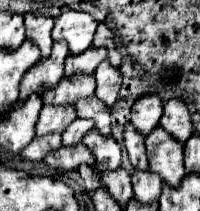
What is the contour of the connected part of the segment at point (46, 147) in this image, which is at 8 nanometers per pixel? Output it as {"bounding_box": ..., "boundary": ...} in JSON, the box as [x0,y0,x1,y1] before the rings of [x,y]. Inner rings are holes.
{"bounding_box":[21,134,61,162],"boundary":[[[51,134],[45,138],[35,138],[23,152],[21,158],[29,162],[41,162],[49,152],[57,150],[61,144],[61,134]]]}

